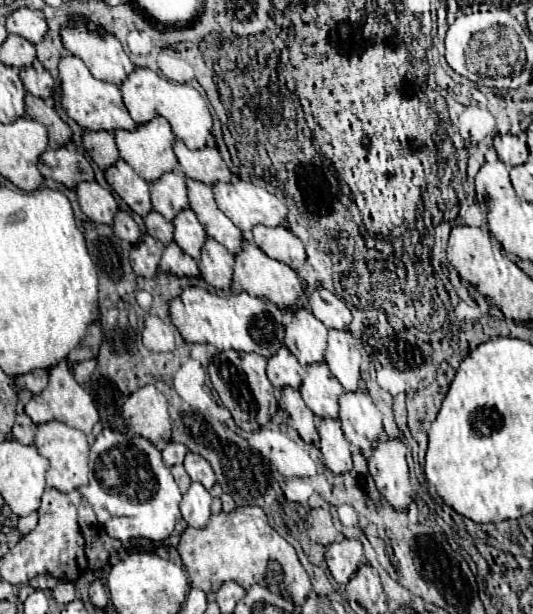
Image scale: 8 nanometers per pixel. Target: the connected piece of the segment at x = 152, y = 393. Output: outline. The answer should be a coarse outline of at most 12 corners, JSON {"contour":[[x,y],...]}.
{"contour":[[156,386],[128,396],[128,428],[156,444],[170,440],[166,396]]}

